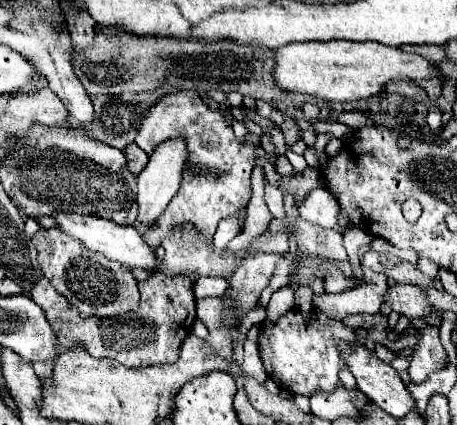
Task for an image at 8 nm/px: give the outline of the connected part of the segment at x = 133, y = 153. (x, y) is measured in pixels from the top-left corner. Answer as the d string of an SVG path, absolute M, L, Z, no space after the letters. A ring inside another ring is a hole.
M129 144L129 148L125 148L125 156L127 156L127 166L133 174L139 174L149 160L149 156L137 144Z

